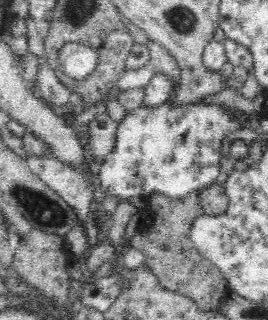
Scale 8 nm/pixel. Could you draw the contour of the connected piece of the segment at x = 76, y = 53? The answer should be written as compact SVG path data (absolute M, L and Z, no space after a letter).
M67 43L57 54L59 70L66 79L84 80L96 72L100 53L84 43Z

